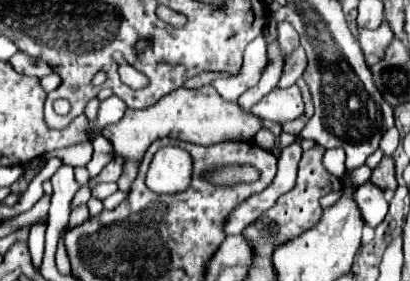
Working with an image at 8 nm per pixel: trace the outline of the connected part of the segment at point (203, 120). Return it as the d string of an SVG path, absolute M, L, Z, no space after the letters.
M179 88L179 90L173 90L167 96L163 96L151 108L127 110L125 120L121 120L121 124L113 124L113 126L105 128L103 134L111 140L115 154L121 154L127 158L125 172L121 174L121 180L117 180L117 184L119 184L119 190L129 192L145 150L157 138L171 136L171 138L179 138L179 140L189 140L193 144L211 146L211 144L229 142L229 140L231 142L253 140L259 130L261 130L261 124L253 114L247 114L247 120L245 120L243 110L239 110L239 106L235 102L221 100L221 96L217 94L215 88L195 88L195 90Z

